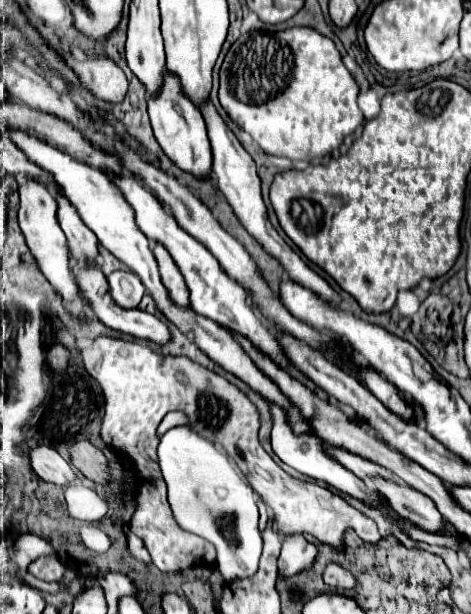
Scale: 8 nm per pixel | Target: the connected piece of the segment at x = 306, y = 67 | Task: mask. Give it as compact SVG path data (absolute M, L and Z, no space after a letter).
M289 28L281 32L247 32L233 42L221 66L219 100L233 122L237 122L265 154L285 156L289 160L311 162L337 150L345 136L363 124L363 112L357 106L359 86L345 68L333 40L313 28Z

